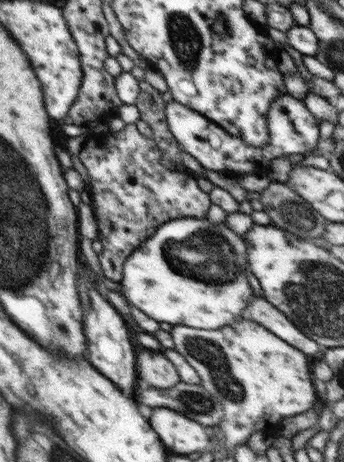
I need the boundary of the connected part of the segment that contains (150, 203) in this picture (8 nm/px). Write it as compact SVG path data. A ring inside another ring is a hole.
M127 124L124 129L111 132L109 131L107 134L91 134L87 136L87 140L82 147L82 150L79 154L81 163L86 167L89 177L91 178L91 184L89 186L89 193L92 197L92 207L96 219L96 223L98 225L98 238L103 244L103 251L99 253L99 259L101 259L101 267L103 267L103 271L105 271L105 275L112 279L112 281L120 282L121 281L121 267L123 267L123 263L127 259L128 255L134 252L145 240L149 239L155 232L156 228L160 225L167 224L170 220L180 219L180 218L197 218L203 219L206 218L207 211L209 206L212 204L211 200L209 200L209 194L203 192L199 186L197 186L197 182L193 177L190 177L187 174L183 174L181 170L178 168L177 170L167 169L165 166L162 166L159 162L160 157L163 153L158 149L157 144L154 139L146 138L137 130L137 126L135 124Z

